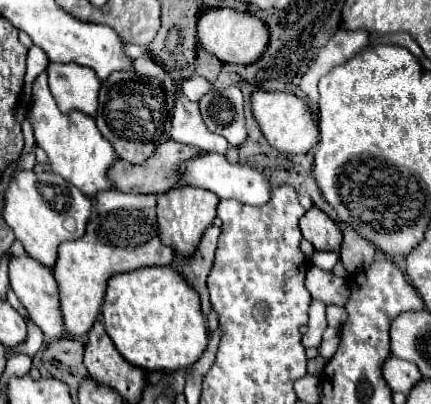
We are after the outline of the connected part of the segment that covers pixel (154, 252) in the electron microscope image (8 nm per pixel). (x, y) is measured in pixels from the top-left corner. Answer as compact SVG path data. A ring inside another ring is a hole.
M119 209L93 215L87 225L87 233L81 239L65 241L59 247L59 259L53 267L53 275L61 291L61 311L65 317L67 335L73 339L83 339L89 333L103 305L111 275L141 267L165 267L171 265L173 257L175 251L159 241L155 209Z

